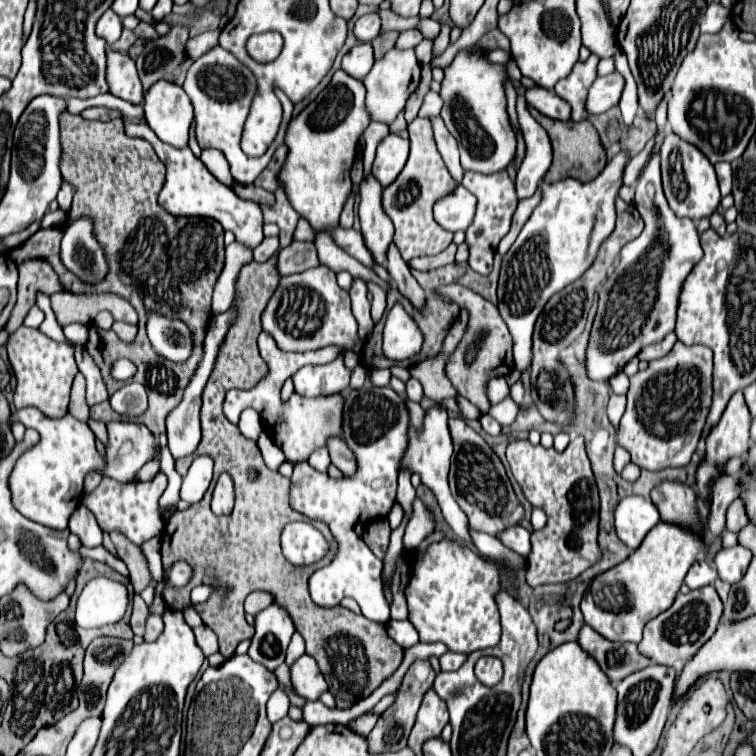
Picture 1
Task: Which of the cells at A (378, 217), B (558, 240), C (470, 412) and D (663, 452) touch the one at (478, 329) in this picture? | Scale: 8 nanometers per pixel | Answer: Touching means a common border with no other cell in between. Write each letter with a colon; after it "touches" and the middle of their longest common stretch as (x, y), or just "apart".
A: apart
B: touches (506, 325)
C: touches (472, 403)
D: apart

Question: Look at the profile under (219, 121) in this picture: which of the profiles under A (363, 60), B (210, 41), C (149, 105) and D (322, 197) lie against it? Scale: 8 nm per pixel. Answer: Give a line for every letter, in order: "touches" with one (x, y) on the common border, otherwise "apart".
A: apart
B: touches (206, 52)
C: touches (189, 100)
D: touches (287, 129)

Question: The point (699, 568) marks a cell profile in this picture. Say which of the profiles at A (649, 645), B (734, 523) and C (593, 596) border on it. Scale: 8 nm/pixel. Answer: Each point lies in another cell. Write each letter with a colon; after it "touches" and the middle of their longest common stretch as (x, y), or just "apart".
A: touches (702, 586)
B: apart
C: touches (689, 568)

